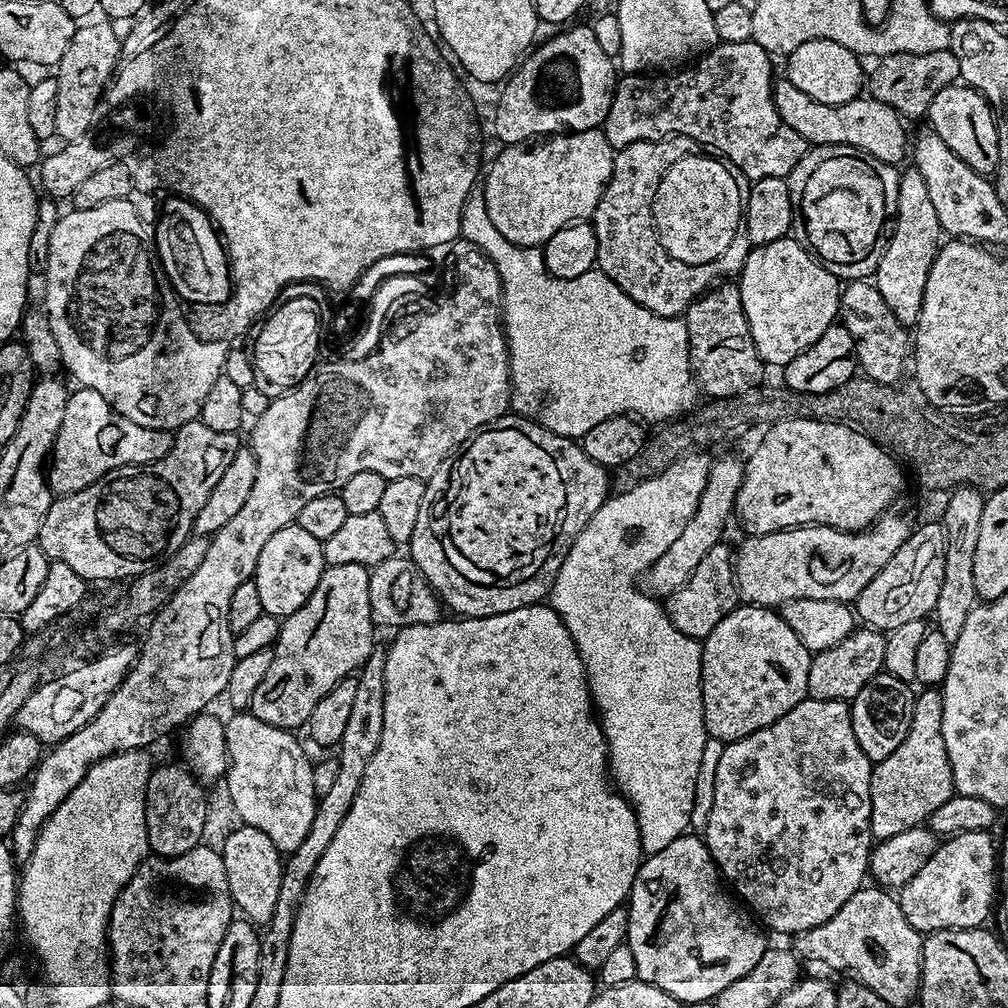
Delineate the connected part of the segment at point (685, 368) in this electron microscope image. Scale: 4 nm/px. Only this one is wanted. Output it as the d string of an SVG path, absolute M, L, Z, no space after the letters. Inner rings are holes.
M483 187L472 188L462 206L460 236L463 239L468 239L474 247L481 248L484 251L481 253L486 259L494 262L504 287L504 335L508 338L508 363L512 366L510 408L513 413L534 418L537 424L542 425L543 428L549 428L550 431L558 433L559 436L582 438L586 434L586 430L598 426L598 422L606 422L606 418L611 416L631 414L644 422L649 422L648 420L672 422L683 417L693 407L691 404L695 402L696 396L698 397L698 385L692 375L688 359L688 342L683 319L659 316L650 310L646 310L638 302L628 299L627 294L618 285L612 283L611 278L603 274L589 274L578 278L570 278L569 280L554 278L546 270L544 254L540 248L523 248L514 242L510 242L510 238L502 238L502 234L498 234L494 222L490 222L490 214L486 214L486 198L484 197Z

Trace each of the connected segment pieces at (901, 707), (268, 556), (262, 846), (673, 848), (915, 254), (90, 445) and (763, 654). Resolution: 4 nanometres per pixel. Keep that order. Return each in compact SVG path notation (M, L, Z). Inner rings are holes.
M881 670L858 694L851 700L852 725L854 738L858 738L858 746L862 746L862 754L870 761L885 760L902 746L902 738L910 730L910 722L914 718L914 695L912 684L894 678L888 672Z
M296 523L278 530L278 534L271 536L266 546L262 546L262 554L258 554L254 579L258 586L258 598L262 598L262 610L281 618L294 614L294 610L310 598L314 586L318 586L318 578L322 578L325 567L321 540L312 537Z
M241 823L239 827L225 838L224 844L222 843L228 893L237 911L245 919L262 928L274 916L284 860L278 846L274 846L274 842L270 842L267 834L262 834L262 830L254 830L254 826L246 823Z
M682 835L670 842L666 850L658 850L658 854L648 856L640 865L626 901L626 942L630 950L634 950L634 963L638 966L636 979L650 986L665 988L666 994L675 996L684 1006L722 994L722 990L726 990L732 980L742 978L742 974L754 970L770 946L769 941L764 941L765 933L751 919L748 921L738 909L732 908L733 897L726 891L725 885L716 884L718 869L710 850L699 835L692 835Z
M908 166L908 169L900 172L898 206L892 234L888 237L888 245L874 273L878 294L882 294L886 306L890 306L890 314L894 314L900 324L915 325L916 319L920 317L926 278L930 278L930 266L941 243L938 214L934 211L926 181L922 179L922 174L918 174L915 166Z
M77 387L68 397L66 418L62 418L56 446L46 468L48 487L57 497L69 496L88 488L115 468L127 464L152 464L170 450L172 438L169 429L138 426L138 422L117 412L102 394L92 388Z
M741 603L703 640L700 685L704 725L713 741L741 740L794 710L808 696L813 653L798 642L779 611Z

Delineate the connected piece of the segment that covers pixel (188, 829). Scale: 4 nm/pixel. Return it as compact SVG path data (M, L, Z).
M183 763L180 764L164 764L161 768L160 765L153 767L152 776L148 780L146 830L148 831L149 849L157 856L186 854L186 850L190 850L205 839L204 827L208 824L208 800L204 797L205 785L193 776Z

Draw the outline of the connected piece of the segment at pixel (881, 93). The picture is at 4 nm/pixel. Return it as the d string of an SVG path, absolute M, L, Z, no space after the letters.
M949 49L935 50L929 53L896 53L879 57L877 66L866 80L866 88L871 99L890 106L905 121L911 122L927 117L930 102L934 94L946 86L960 80L958 58Z

